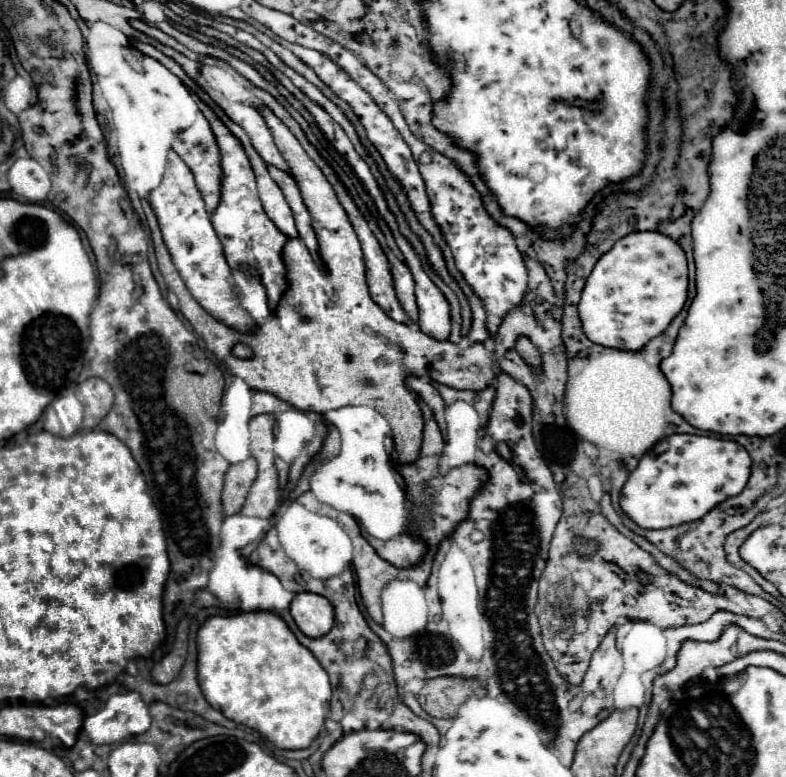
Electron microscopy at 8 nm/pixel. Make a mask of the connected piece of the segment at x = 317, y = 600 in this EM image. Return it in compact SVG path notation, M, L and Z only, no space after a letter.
M297 593L291 601L291 615L307 637L321 637L333 627L335 611L327 597L317 593Z

